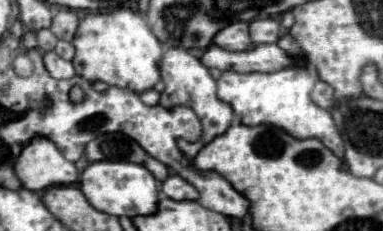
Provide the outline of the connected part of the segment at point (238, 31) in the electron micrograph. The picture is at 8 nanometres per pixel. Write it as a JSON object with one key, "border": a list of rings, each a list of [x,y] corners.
{"border":[[[237,21],[237,23],[231,23],[231,25],[223,27],[213,37],[213,43],[219,45],[221,49],[227,49],[227,51],[245,51],[245,49],[255,47],[251,37],[249,37],[247,23],[243,23],[243,21]]]}

